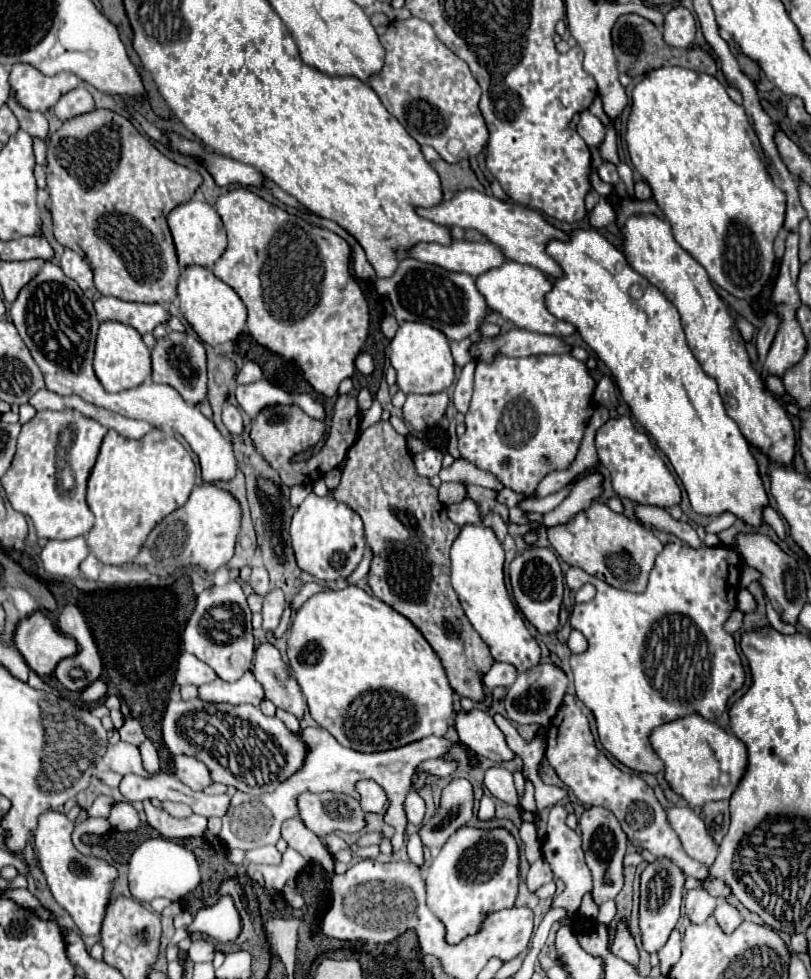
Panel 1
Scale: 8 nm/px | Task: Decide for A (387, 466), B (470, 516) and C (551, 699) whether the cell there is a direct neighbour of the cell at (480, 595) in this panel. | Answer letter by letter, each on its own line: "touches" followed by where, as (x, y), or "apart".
A: touches (461, 605)
B: touches (471, 524)
C: touches (530, 668)

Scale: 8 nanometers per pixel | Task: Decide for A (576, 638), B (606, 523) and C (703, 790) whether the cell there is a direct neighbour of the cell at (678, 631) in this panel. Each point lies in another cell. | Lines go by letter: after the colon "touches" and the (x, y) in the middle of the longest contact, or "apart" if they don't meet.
A: touches (584, 637)
B: touches (616, 586)
C: touches (668, 722)

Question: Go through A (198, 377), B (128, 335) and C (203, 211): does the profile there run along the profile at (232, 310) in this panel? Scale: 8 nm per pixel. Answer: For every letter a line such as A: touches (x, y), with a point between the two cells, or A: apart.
A: touches (198, 337)
B: apart
C: touches (198, 265)

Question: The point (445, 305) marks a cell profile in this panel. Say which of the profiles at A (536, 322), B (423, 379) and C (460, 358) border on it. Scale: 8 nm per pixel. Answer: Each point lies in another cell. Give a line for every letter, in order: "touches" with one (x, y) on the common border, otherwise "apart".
A: touches (483, 296)
B: touches (429, 326)
C: touches (461, 339)

